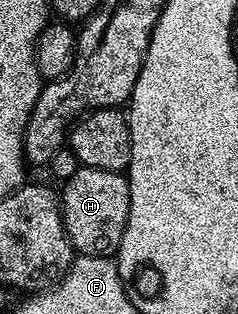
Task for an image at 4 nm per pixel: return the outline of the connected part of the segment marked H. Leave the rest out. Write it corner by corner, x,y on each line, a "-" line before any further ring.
79,167
75,175
64,182
59,193
61,218
65,234
74,250
81,255
104,257
116,254
123,239
129,214
129,179
124,172
112,173
106,169

